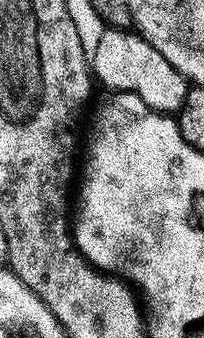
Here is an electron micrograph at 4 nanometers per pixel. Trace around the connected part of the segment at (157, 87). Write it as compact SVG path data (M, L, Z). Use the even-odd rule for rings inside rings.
M102 29L99 48L91 52L91 70L96 81L113 92L137 94L150 108L160 113L172 115L180 111L185 103L187 78L177 71L147 42L132 29Z

